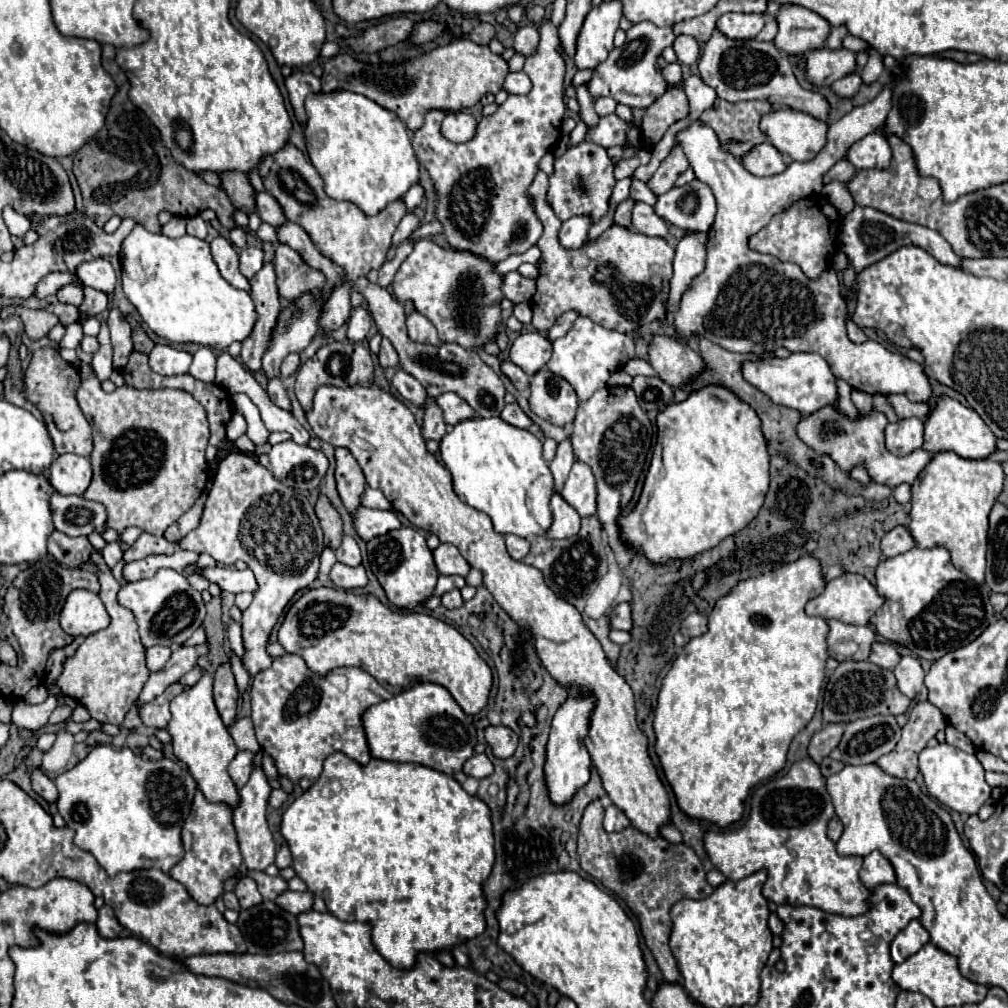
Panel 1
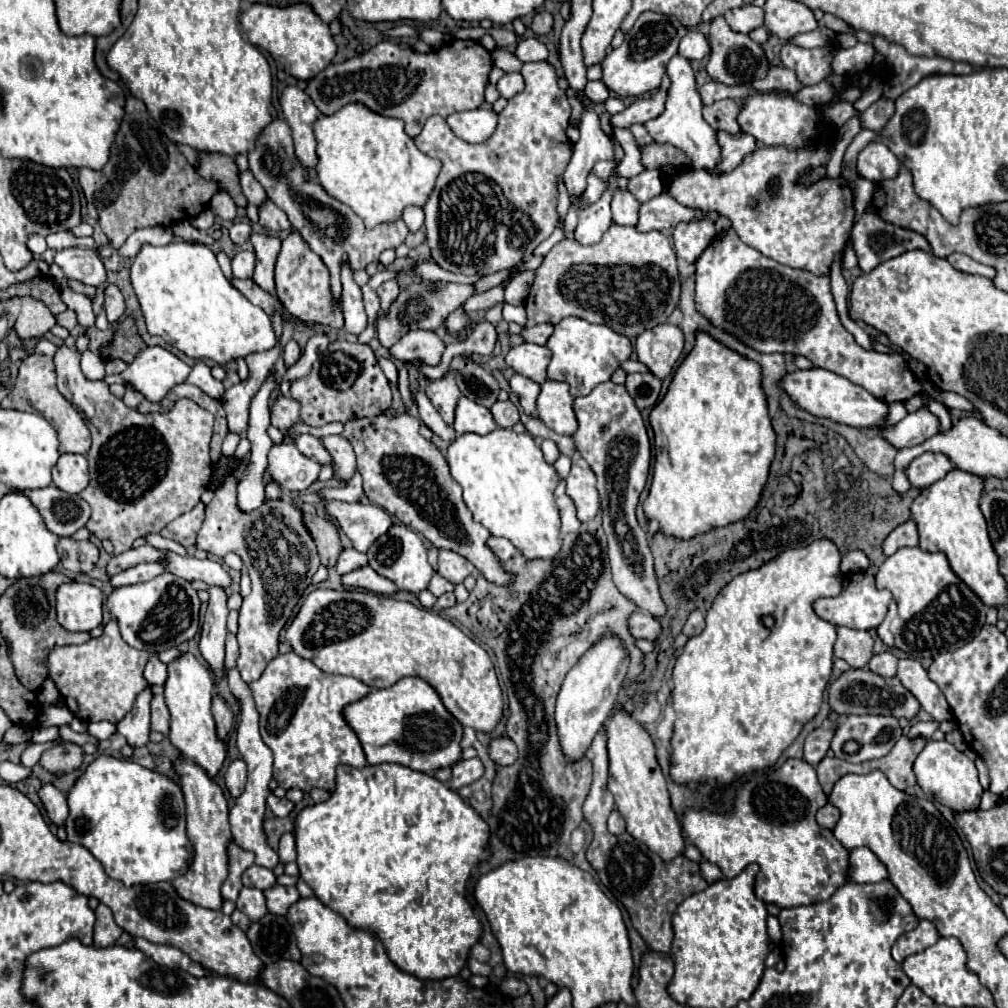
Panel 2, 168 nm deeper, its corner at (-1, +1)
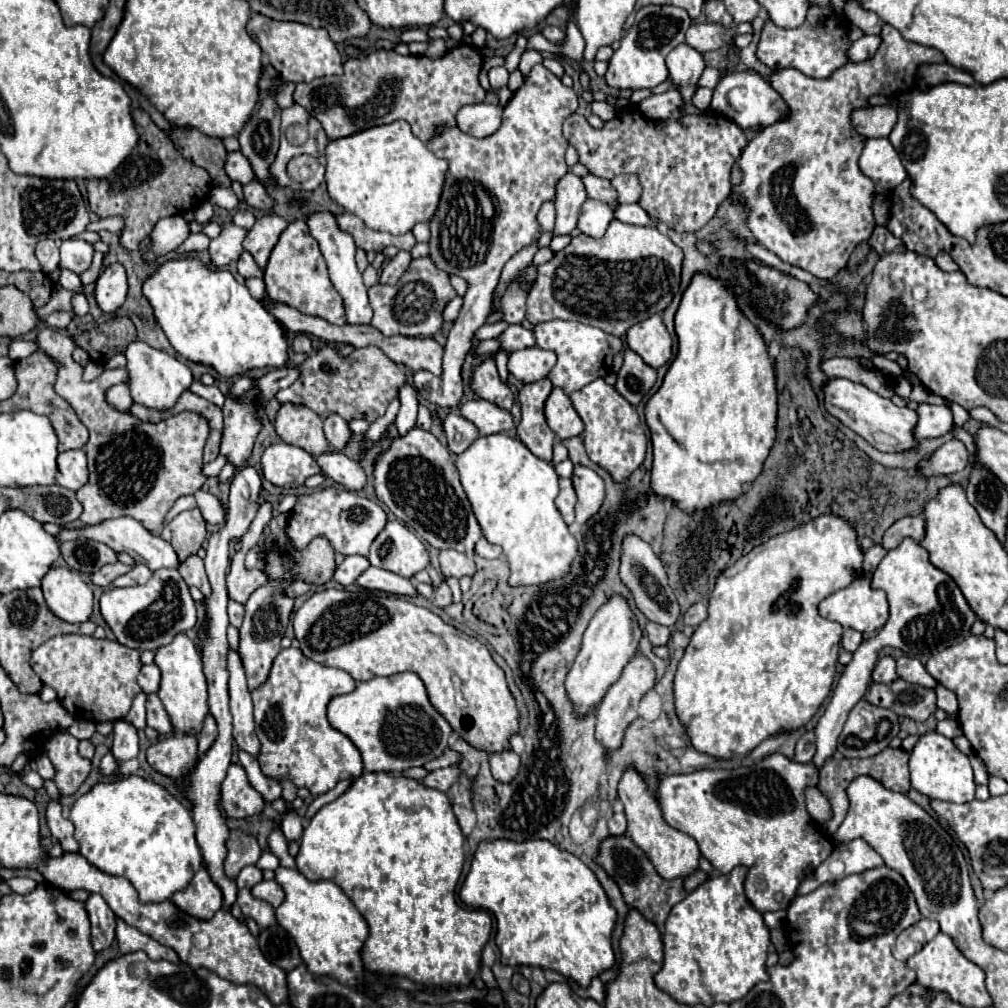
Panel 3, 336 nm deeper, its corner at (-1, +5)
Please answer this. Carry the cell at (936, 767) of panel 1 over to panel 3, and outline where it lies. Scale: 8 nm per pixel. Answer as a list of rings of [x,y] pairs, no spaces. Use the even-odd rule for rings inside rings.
[[[927,732],[919,738],[909,758],[909,772],[911,772],[911,786],[933,800],[963,804],[975,798],[973,768],[969,764],[969,758],[955,748],[953,740],[937,732]]]

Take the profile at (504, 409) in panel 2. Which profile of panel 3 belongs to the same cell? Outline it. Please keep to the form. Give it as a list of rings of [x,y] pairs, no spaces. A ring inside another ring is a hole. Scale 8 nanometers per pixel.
[[[493,358],[485,360],[481,366],[475,368],[475,372],[473,372],[473,390],[481,398],[493,402],[495,406],[499,406],[503,410],[511,410],[513,400],[515,400],[515,396],[511,394],[509,386],[499,380],[499,374],[497,374]]]

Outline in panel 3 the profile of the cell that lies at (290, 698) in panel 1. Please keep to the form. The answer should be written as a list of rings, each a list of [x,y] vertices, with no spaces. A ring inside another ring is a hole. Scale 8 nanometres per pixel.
[[[297,646],[281,650],[271,666],[269,678],[251,692],[253,706],[255,706],[255,732],[261,742],[261,752],[257,758],[261,772],[279,782],[289,780],[295,786],[305,786],[313,796],[319,796],[335,788],[335,784],[341,780],[357,778],[363,772],[361,752],[343,732],[335,730],[327,720],[327,704],[335,696],[353,692],[355,686],[357,682],[345,670],[329,668],[329,666],[313,662],[305,658]]]

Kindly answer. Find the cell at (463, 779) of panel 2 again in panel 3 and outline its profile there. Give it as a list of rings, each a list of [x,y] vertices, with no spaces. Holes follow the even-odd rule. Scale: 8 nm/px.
[[[457,764],[449,766],[449,768],[441,768],[441,770],[433,770],[429,776],[423,778],[423,784],[425,786],[431,786],[431,788],[437,788],[441,792],[447,792],[451,784],[455,784],[461,776],[461,768]]]

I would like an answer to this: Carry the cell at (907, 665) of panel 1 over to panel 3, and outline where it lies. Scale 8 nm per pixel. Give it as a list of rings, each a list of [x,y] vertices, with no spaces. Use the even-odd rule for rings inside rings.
[[[909,656],[897,658],[897,674],[899,674],[899,678],[903,678],[905,682],[919,684],[919,686],[923,686],[923,688],[935,690],[935,686],[937,686],[937,680],[925,670],[925,666],[923,666],[917,658],[909,658]]]

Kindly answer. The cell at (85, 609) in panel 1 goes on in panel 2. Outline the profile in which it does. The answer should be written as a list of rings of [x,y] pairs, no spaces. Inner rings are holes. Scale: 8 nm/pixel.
[[[65,582],[55,592],[57,622],[69,632],[89,632],[101,626],[103,594],[93,584]]]

